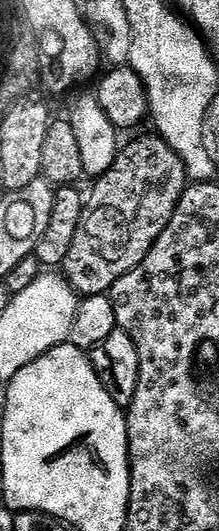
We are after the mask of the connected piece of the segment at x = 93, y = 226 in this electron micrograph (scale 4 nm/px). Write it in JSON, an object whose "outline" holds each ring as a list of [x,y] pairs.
{"outline":[[[158,134],[143,136],[120,149],[113,166],[94,181],[63,275],[82,297],[107,294],[119,278],[147,256],[178,208],[189,181],[178,154]]]}

